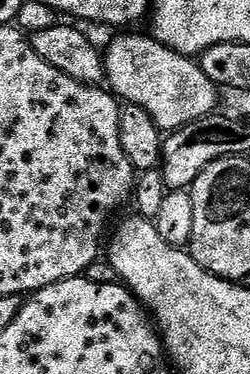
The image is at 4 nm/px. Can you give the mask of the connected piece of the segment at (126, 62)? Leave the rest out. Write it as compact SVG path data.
M120 33L103 54L109 90L125 104L140 106L155 126L171 133L212 115L220 101L217 84L193 58L171 50L153 36Z

